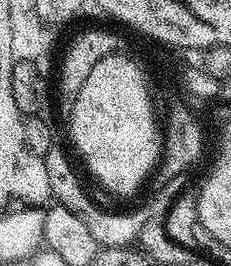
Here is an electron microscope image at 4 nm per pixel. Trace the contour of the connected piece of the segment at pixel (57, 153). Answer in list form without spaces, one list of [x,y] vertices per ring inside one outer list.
[[[53,144],[42,158],[45,164],[45,172],[48,173],[49,188],[52,199],[58,204],[73,212],[75,216],[80,217],[84,221],[84,225],[88,227],[88,231],[92,233],[93,240],[97,240],[100,247],[128,247],[144,233],[147,220],[152,216],[158,218],[164,217],[169,208],[174,205],[174,200],[187,184],[186,177],[173,177],[169,182],[159,186],[153,192],[146,191],[145,204],[135,210],[129,212],[111,212],[97,206],[90,200],[86,190],[83,188],[78,176],[73,172],[73,166],[66,152],[59,147],[59,144]]]

